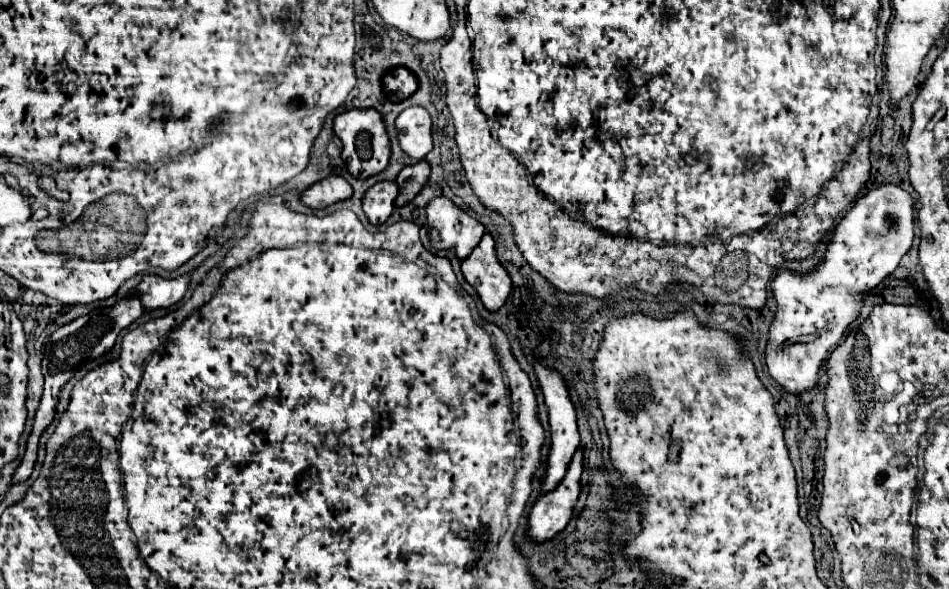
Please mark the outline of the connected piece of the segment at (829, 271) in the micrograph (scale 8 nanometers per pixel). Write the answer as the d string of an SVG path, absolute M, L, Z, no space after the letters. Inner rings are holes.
M882 185L862 199L844 215L836 225L832 237L826 243L826 253L822 261L810 273L794 273L790 269L778 271L772 289L778 301L776 317L770 325L770 339L766 347L766 363L770 375L790 393L804 393L818 383L818 373L824 365L824 359L836 347L850 323L860 315L864 305L864 295L870 293L884 277L888 277L908 253L914 239L914 199L898 185Z

